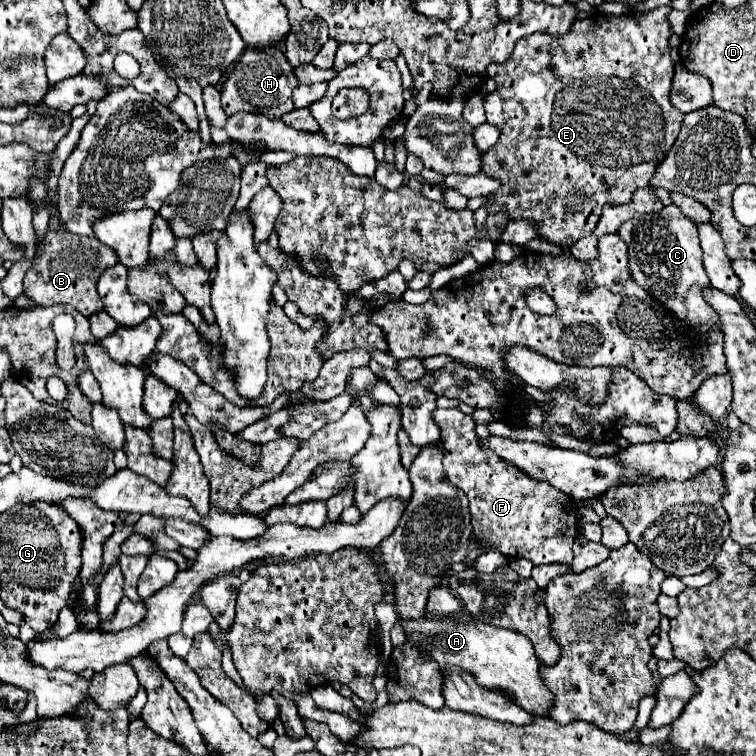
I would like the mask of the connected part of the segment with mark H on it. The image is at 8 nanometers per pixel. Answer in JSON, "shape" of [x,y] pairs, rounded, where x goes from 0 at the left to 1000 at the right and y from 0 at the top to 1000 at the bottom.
{"shape":[[[325,66],[294,114],[296,148],[302,153],[312,148],[339,148],[352,156],[370,156],[373,151],[389,146],[386,119],[392,111],[394,108],[376,74],[376,66]]]}

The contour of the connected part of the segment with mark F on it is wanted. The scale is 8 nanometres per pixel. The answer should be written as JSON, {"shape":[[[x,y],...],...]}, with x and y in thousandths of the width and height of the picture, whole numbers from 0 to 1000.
{"shape":[[[577,540],[571,548],[585,571],[587,622],[593,635],[622,661],[624,696],[630,712],[651,720],[675,738],[696,738],[704,746],[757,743],[757,720],[762,714],[762,667],[741,653],[725,638],[709,638],[690,622],[672,616],[656,601],[635,595],[627,571],[627,556],[606,540]]]}

